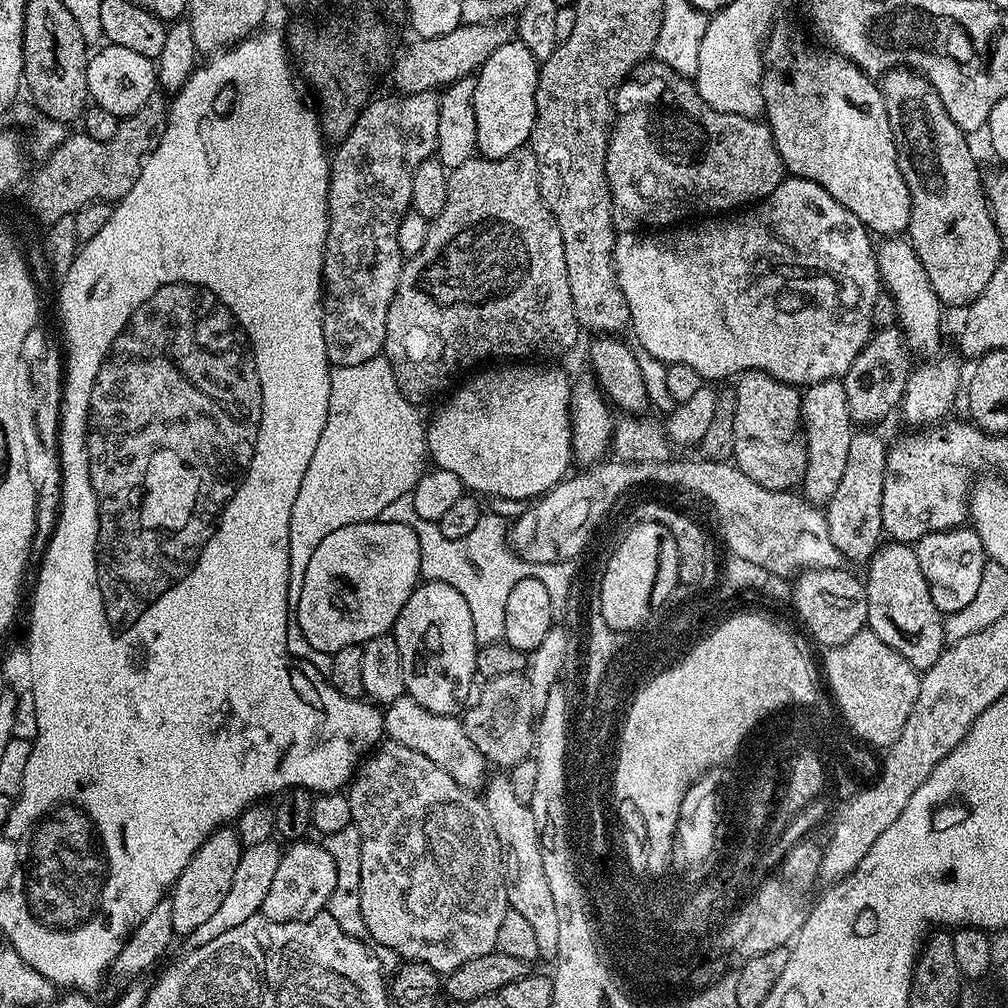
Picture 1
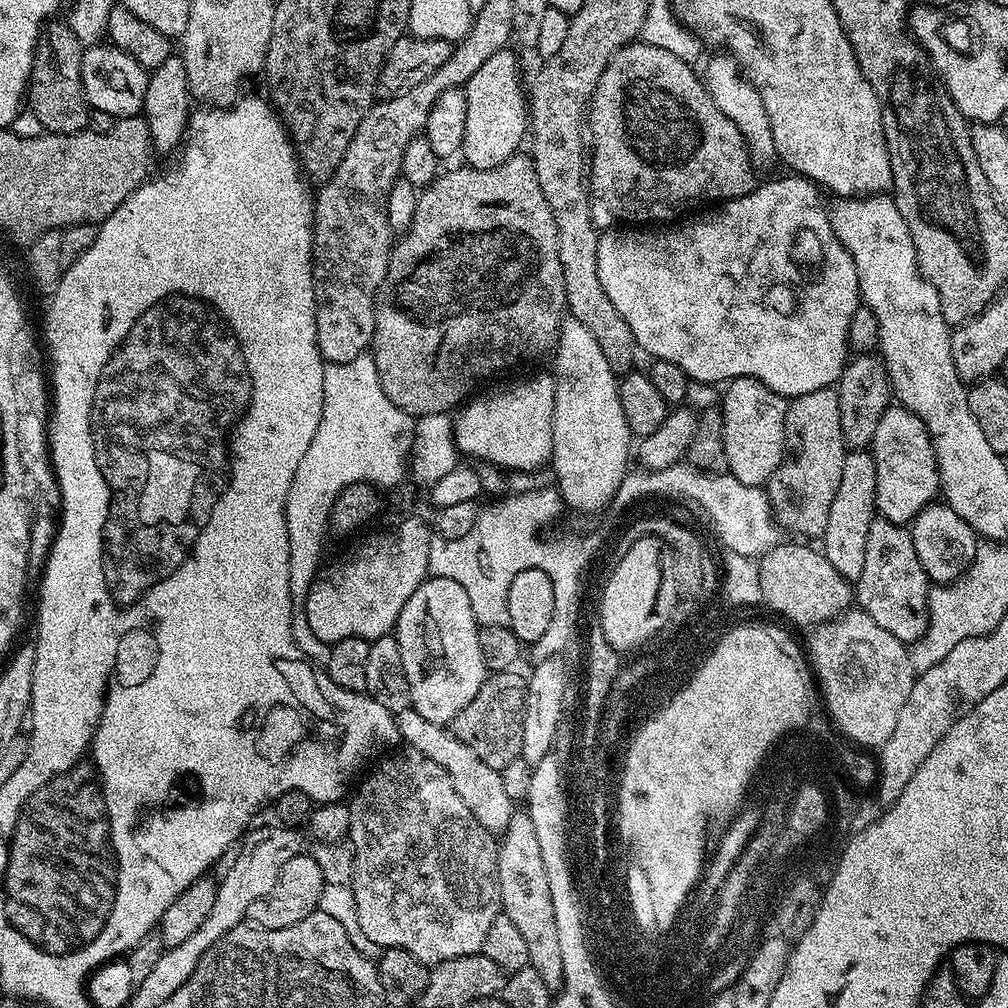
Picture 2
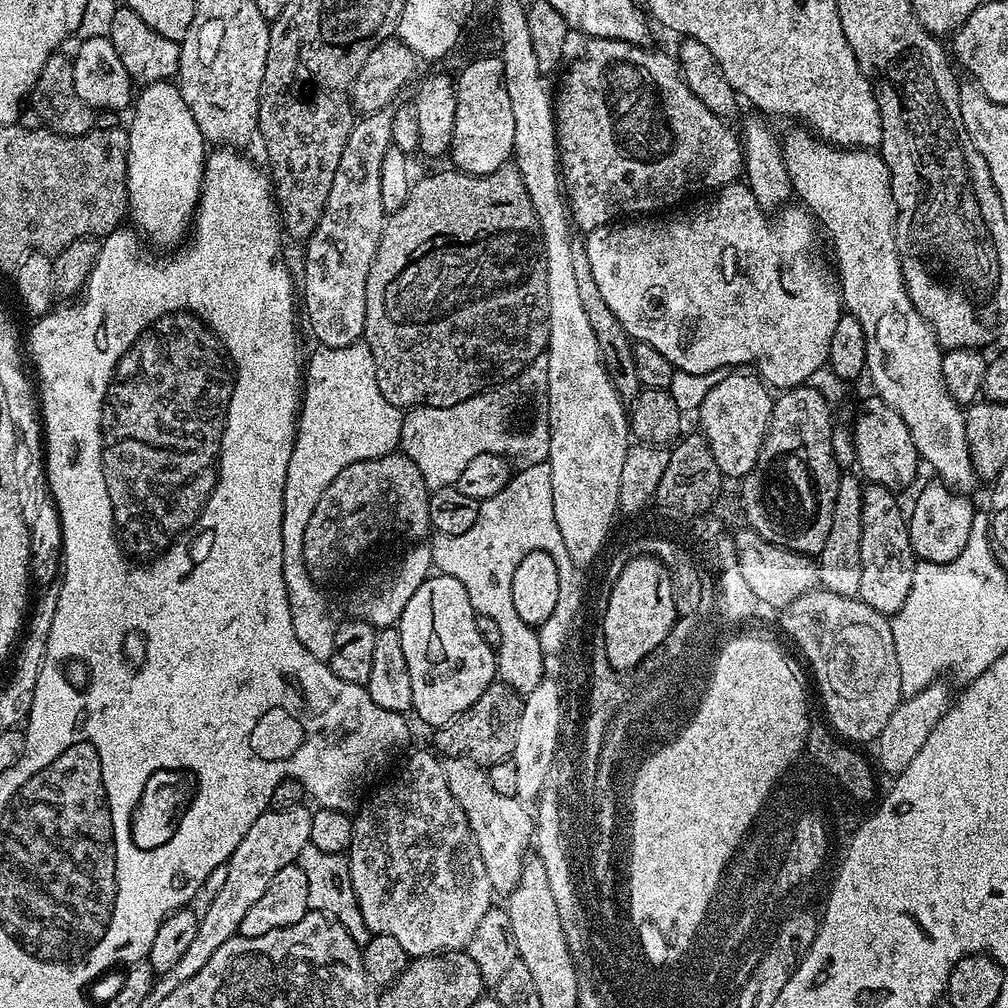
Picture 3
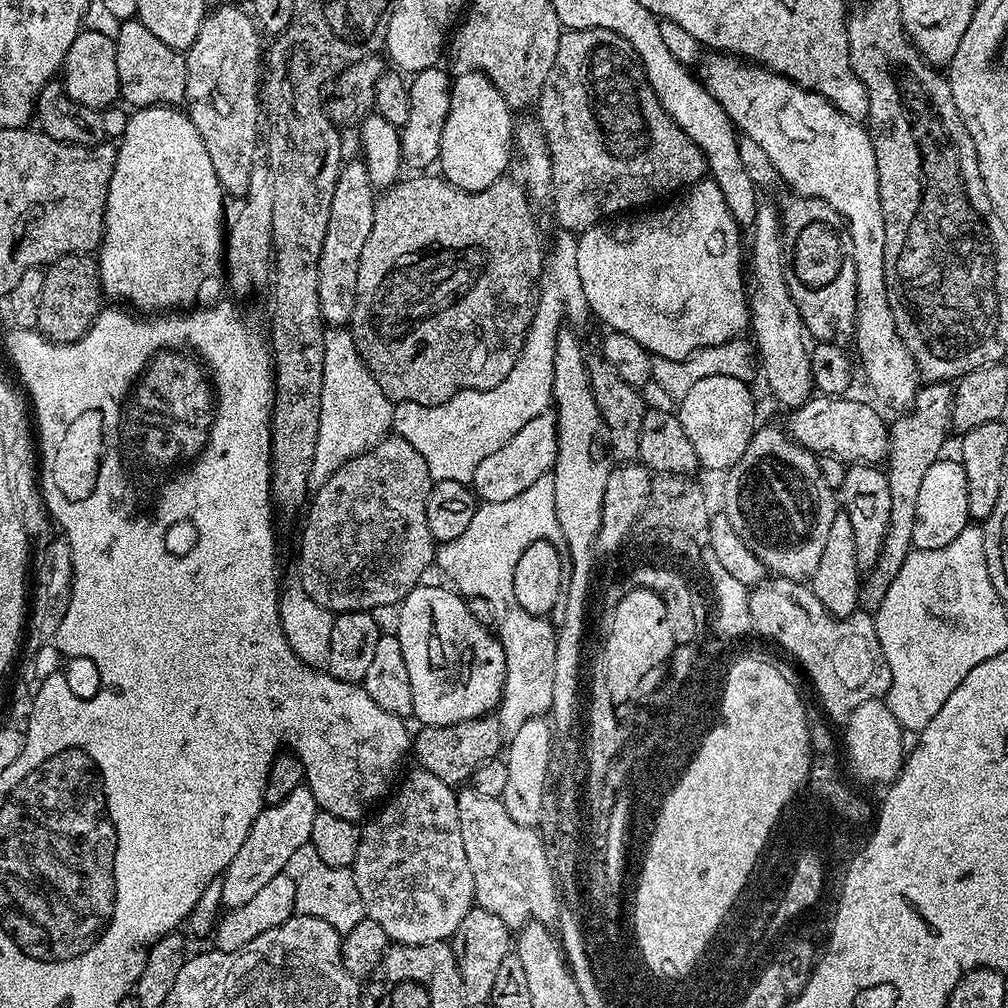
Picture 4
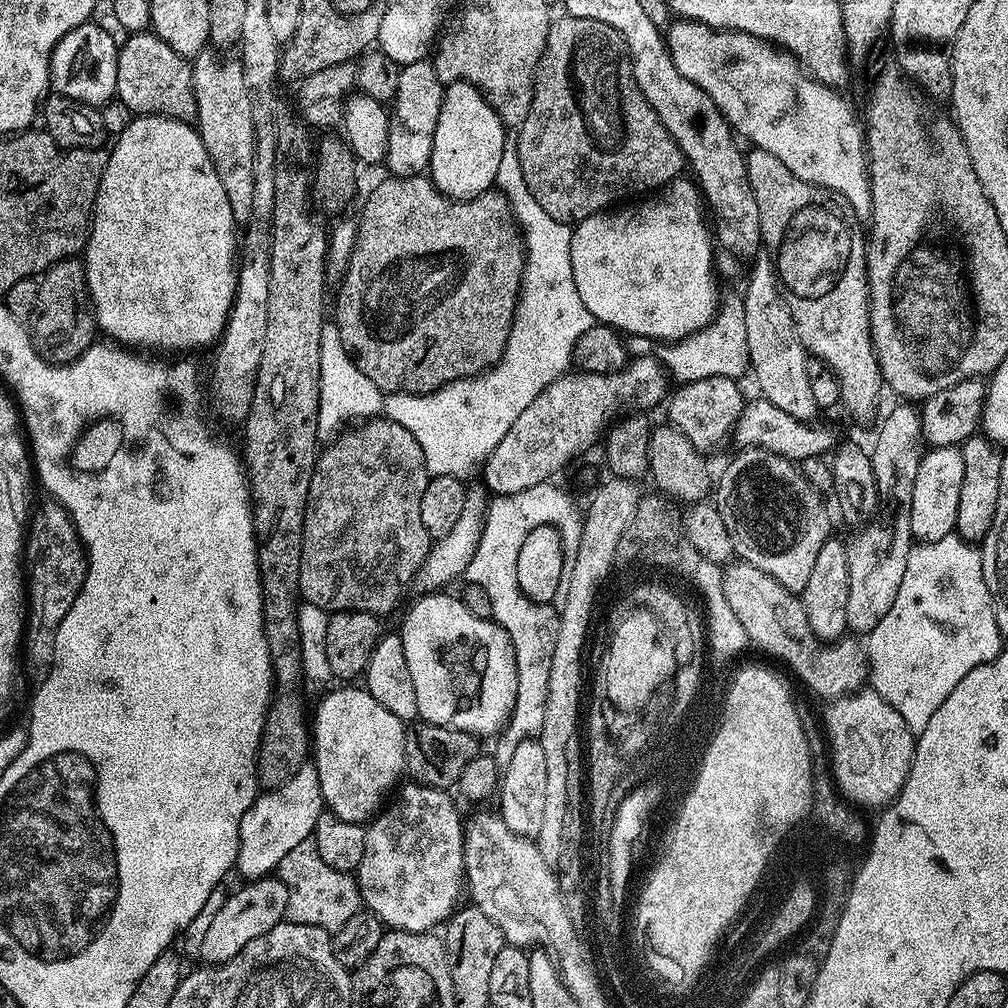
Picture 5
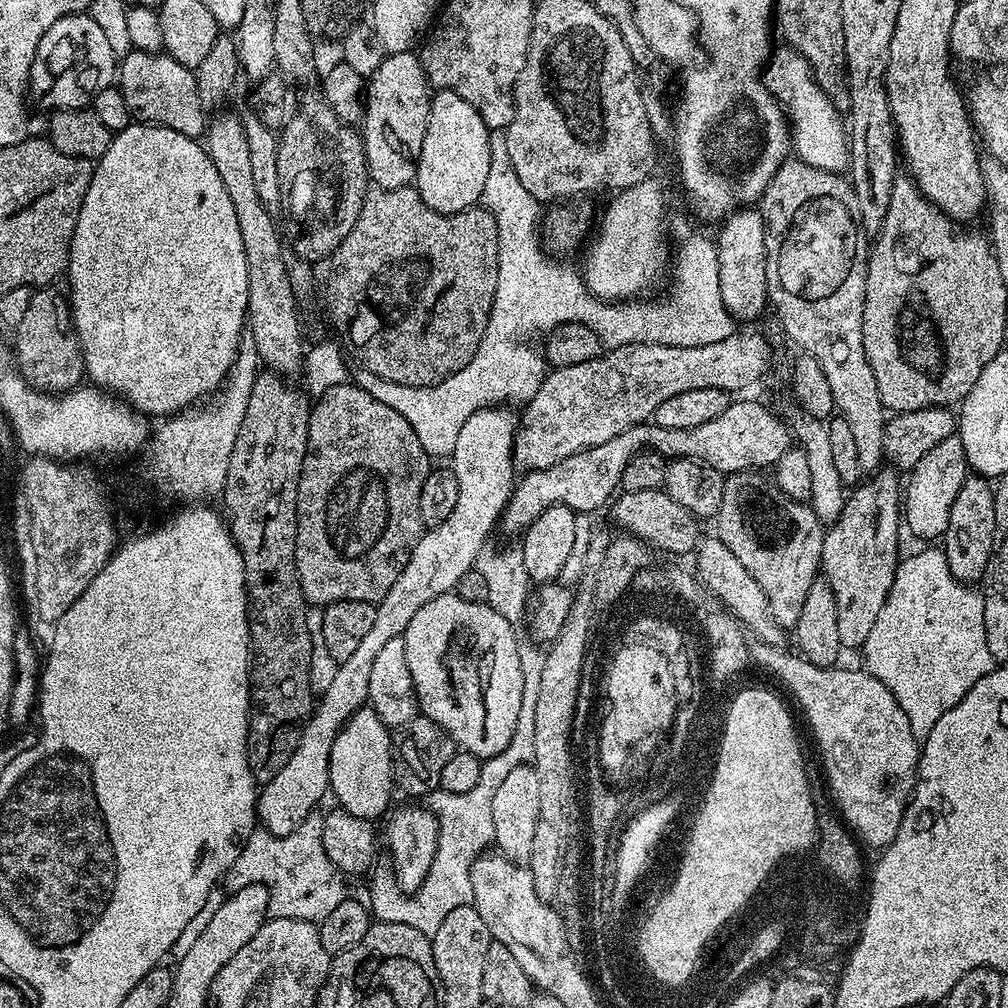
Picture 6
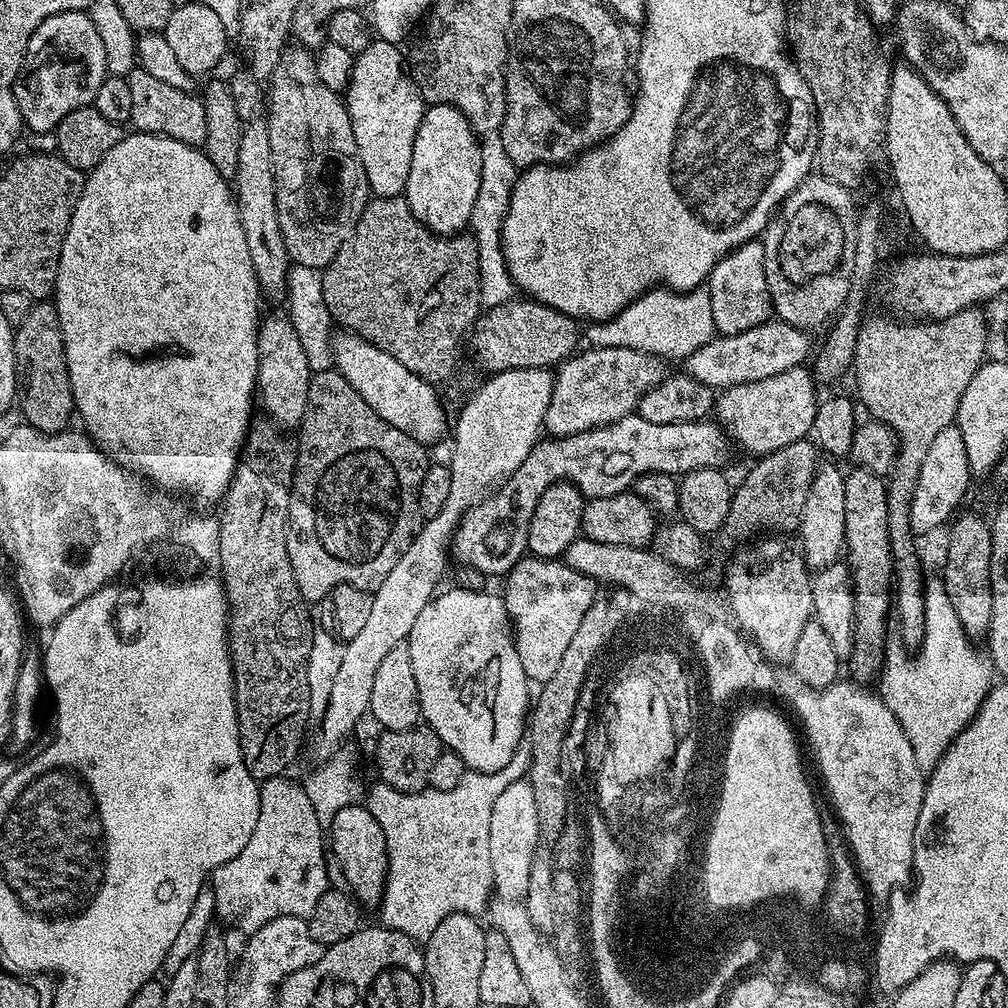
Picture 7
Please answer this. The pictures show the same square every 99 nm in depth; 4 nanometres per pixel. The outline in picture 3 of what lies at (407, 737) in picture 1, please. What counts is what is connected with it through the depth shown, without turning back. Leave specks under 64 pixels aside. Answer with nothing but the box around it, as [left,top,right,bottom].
[443,758,534,894]

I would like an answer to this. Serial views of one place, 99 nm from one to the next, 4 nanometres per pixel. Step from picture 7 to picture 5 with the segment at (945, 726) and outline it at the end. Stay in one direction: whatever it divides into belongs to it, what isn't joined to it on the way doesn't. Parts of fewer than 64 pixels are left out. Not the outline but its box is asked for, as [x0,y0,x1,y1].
[866,534,1002,734]

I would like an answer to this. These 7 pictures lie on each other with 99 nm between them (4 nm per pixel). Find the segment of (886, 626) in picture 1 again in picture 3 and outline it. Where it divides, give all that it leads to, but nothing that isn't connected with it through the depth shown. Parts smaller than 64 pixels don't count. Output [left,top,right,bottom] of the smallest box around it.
[858,484,916,616]

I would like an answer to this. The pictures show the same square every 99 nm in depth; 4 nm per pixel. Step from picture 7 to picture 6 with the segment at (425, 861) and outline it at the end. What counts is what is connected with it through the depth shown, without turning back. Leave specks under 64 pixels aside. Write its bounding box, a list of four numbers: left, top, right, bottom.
[370,642,545,938]

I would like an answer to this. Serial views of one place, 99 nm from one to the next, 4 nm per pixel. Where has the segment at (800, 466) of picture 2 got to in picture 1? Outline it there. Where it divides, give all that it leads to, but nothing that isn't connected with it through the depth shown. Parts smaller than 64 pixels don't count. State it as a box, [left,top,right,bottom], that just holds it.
[800,379,854,506]

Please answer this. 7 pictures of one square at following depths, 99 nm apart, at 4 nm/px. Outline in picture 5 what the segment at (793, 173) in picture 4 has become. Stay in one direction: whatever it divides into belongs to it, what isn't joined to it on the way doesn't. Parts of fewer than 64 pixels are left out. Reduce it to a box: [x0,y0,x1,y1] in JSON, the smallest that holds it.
[666,18,872,214]

